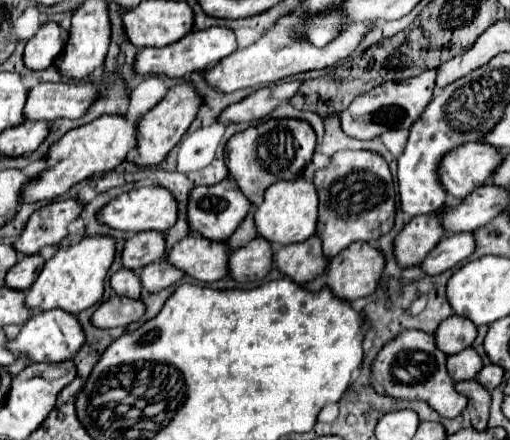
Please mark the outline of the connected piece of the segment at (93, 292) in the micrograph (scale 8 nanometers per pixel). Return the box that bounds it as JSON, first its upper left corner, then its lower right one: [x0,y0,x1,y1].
[25,237,115,315]

